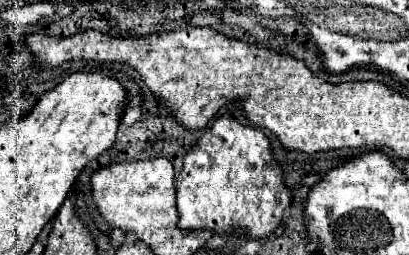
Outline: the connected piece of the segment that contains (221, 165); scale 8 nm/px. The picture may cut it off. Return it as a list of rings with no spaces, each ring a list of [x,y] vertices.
[[[220,115],[210,127],[204,129],[204,135],[192,145],[184,155],[184,169],[176,179],[176,199],[180,213],[182,229],[210,229],[214,233],[232,233],[242,231],[250,237],[266,237],[280,223],[284,211],[290,207],[290,191],[284,185],[284,171],[274,159],[270,139],[262,129],[240,123],[232,115]]]

